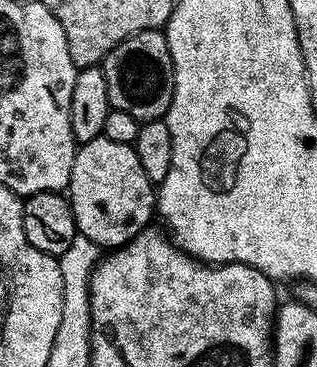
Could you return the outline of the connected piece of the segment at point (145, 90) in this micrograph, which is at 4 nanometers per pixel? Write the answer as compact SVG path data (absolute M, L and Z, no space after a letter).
M146 28L144 32L125 38L101 61L105 74L105 86L109 86L109 102L112 108L133 114L140 122L162 120L166 117L175 93L175 67L169 54L167 37L158 28Z

